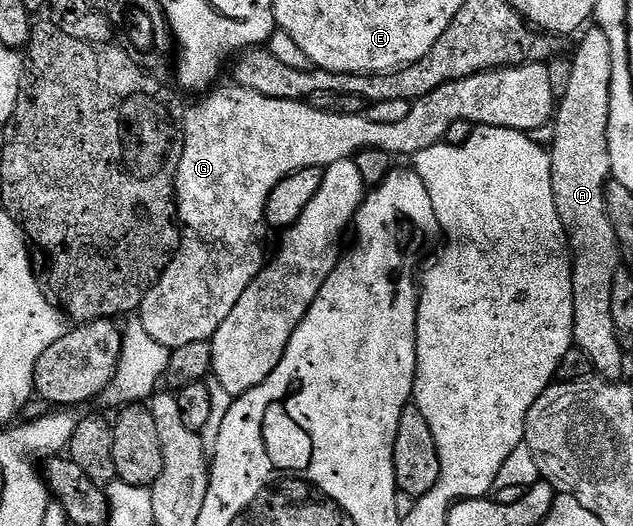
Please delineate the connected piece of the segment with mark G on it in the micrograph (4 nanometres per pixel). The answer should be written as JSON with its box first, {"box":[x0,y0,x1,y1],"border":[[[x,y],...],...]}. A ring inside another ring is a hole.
{"box":[137,63,557,350],"border":[[[543,63],[537,65],[511,65],[507,69],[490,69],[488,73],[478,73],[472,77],[457,79],[453,83],[445,83],[441,87],[437,87],[437,91],[433,91],[429,95],[422,97],[420,101],[414,102],[409,115],[406,115],[405,119],[393,123],[371,122],[366,115],[358,113],[317,111],[310,103],[269,99],[265,95],[257,95],[257,91],[252,89],[246,89],[234,83],[228,85],[228,89],[216,88],[214,91],[208,92],[204,96],[208,96],[204,101],[197,102],[192,109],[188,108],[183,114],[183,150],[179,156],[179,166],[175,176],[175,203],[177,206],[177,221],[181,226],[181,236],[171,261],[167,265],[167,270],[159,276],[159,281],[147,292],[145,299],[139,304],[137,310],[137,320],[143,324],[145,331],[149,331],[149,335],[153,335],[153,339],[157,339],[157,343],[161,343],[169,350],[185,347],[185,343],[210,341],[215,336],[217,327],[221,327],[221,323],[225,323],[225,319],[229,319],[229,311],[233,311],[233,307],[237,307],[237,299],[241,299],[241,295],[245,295],[245,291],[253,283],[253,279],[259,274],[260,269],[263,268],[265,256],[263,257],[263,249],[259,246],[259,225],[262,226],[264,224],[263,212],[267,206],[267,200],[273,191],[273,187],[277,187],[277,183],[281,183],[281,179],[285,179],[302,169],[326,167],[338,161],[354,158],[355,154],[360,153],[362,149],[385,151],[395,159],[399,159],[399,156],[411,159],[414,158],[415,154],[425,151],[425,147],[433,147],[440,144],[444,140],[446,132],[449,131],[449,126],[458,120],[468,120],[474,127],[481,125],[505,127],[506,129],[516,129],[531,135],[536,132],[534,129],[541,128],[546,121],[548,124],[554,118],[557,108],[557,94],[553,91],[552,85],[549,84],[549,71],[547,70],[547,65]]]}

